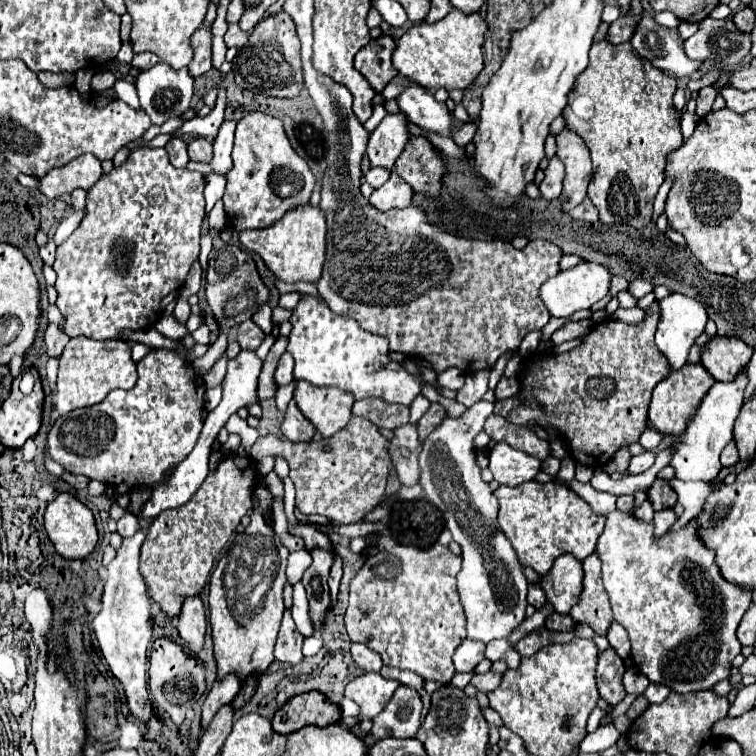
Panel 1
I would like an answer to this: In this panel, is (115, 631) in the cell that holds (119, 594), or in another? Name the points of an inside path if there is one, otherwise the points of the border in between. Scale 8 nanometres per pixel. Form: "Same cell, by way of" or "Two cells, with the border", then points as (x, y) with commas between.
Same cell, by way of (114, 614)

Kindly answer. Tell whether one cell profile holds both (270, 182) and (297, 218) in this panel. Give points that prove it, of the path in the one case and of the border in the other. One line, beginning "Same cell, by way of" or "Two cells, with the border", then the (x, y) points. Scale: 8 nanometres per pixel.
Two cells, with the border (240, 233), (242, 231), (271, 227), (288, 211), (310, 204)

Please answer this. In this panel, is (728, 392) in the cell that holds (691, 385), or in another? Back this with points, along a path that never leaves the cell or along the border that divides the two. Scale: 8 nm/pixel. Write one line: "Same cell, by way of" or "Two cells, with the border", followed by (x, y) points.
Two cells, with the border (678, 437), (686, 431), (687, 422), (690, 422), (705, 394), (715, 385), (715, 382)

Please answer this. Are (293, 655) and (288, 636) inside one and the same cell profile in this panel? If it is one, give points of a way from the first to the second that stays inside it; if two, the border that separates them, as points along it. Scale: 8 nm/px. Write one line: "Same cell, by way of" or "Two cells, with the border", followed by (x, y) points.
Same cell, by way of (290, 647)

